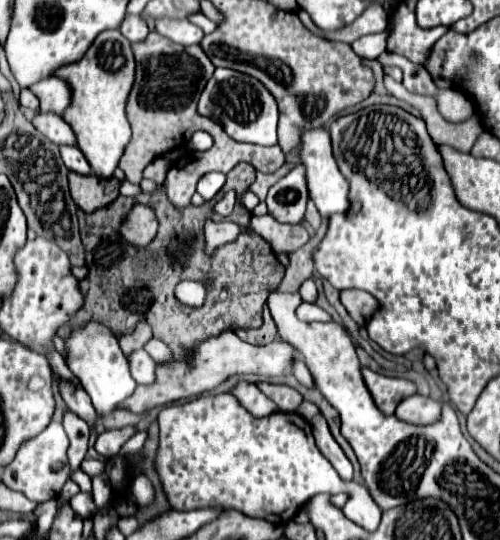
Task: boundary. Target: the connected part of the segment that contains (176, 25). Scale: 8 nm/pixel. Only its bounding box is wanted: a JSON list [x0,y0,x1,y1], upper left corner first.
[156,19,204,45]

